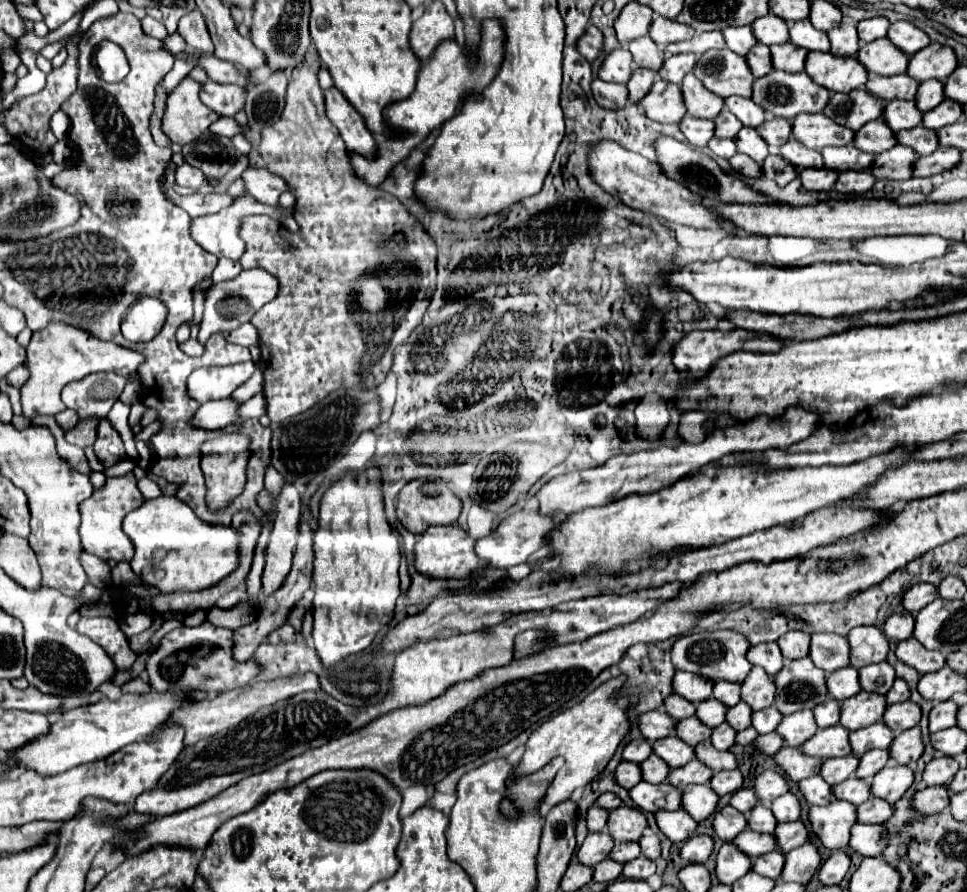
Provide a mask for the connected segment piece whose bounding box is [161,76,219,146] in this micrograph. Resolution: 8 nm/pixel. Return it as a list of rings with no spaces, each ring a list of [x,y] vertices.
[[[185,76],[179,86],[167,96],[161,130],[171,138],[171,142],[179,146],[197,140],[219,118],[217,112],[201,102],[199,92],[201,82]]]

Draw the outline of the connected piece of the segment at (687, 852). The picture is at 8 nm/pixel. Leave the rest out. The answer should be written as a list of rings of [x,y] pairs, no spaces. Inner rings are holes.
[[[693,836],[681,848],[681,858],[687,862],[707,862],[713,852],[713,838],[711,836]]]

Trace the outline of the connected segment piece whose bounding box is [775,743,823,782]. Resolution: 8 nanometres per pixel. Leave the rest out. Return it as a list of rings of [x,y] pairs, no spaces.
[[[784,743],[783,748],[779,750],[779,754],[775,754],[775,762],[795,782],[819,774],[821,764],[823,764],[819,758],[811,758],[801,748],[791,747],[787,743]]]

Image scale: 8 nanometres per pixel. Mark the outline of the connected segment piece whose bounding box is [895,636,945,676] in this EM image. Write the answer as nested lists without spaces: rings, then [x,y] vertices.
[[[913,636],[899,642],[895,654],[905,664],[913,666],[921,676],[927,674],[927,672],[937,672],[939,668],[945,666],[945,656],[941,652],[925,650],[925,646],[917,644],[917,640],[913,640]]]

